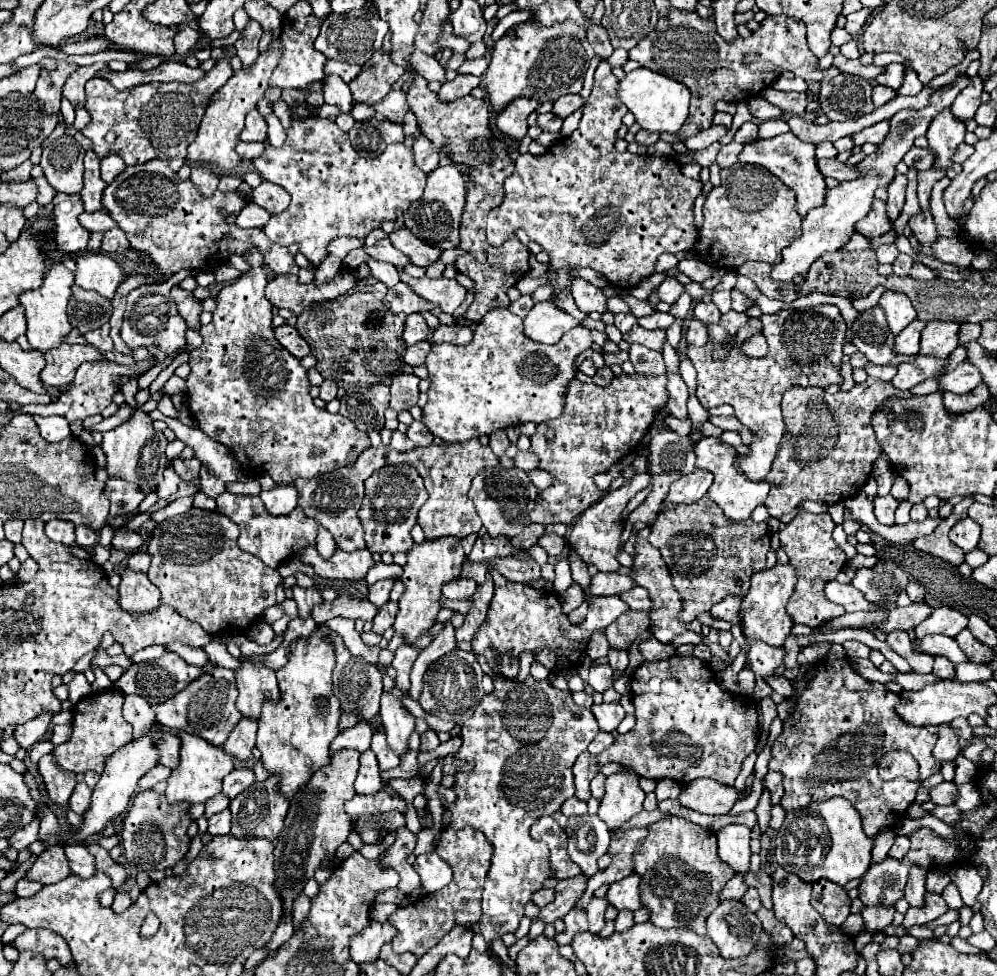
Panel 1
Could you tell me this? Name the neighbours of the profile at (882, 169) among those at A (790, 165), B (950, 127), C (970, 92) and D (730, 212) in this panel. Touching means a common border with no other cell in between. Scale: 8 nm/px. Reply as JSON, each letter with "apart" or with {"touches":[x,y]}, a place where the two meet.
{"A":{"touches":[818,206]},"B":{"touches":[933,118]},"C":{"touches":[959,92]},"D":{"touches":[789,244]}}

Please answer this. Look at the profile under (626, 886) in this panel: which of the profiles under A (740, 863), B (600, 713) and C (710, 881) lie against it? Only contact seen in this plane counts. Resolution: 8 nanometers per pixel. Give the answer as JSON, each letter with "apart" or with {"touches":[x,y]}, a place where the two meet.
{"A":"apart","B":"apart","C":{"touches":[639,887]}}

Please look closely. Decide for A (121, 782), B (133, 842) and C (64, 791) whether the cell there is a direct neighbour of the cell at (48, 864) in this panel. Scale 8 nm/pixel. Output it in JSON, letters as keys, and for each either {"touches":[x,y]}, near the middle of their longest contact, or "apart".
{"A":"apart","B":"apart","C":"apart"}

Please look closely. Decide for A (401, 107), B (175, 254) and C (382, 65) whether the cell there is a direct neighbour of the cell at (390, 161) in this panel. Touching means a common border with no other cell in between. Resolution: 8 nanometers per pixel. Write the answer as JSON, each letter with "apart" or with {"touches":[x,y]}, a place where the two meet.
{"A":"apart","B":{"touches":[271,240]},"C":"apart"}

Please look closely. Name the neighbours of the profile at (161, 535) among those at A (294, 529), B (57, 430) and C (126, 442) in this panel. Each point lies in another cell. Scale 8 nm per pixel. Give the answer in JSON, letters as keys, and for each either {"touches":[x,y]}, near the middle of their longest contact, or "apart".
{"A":{"touches":[238,545]},"B":"apart","C":"apart"}

